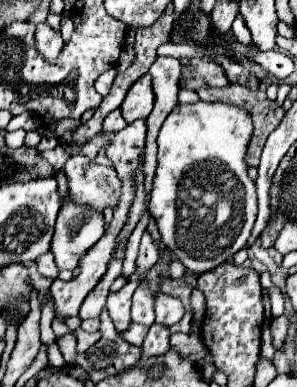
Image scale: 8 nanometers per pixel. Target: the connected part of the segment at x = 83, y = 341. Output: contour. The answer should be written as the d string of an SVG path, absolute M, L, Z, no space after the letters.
M78 329L75 332L75 336L77 339L76 352L79 354L86 352L91 346L93 346L93 344L95 344L95 342L97 342L99 338L101 338L101 332L97 331L94 333L88 333L82 329Z

